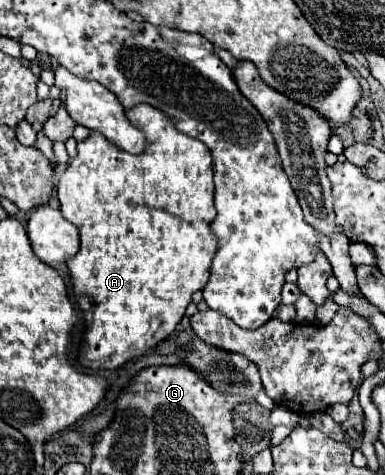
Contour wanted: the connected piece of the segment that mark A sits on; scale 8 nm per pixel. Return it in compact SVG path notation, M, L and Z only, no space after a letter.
M140 104L132 110L126 110L128 120L138 129L146 134L146 142L148 148L144 154L124 154L122 150L118 150L116 146L112 146L102 134L92 134L88 140L78 142L78 156L74 160L68 162L68 168L62 172L60 182L56 186L58 190L58 200L60 200L60 210L64 214L64 218L72 224L76 224L78 232L80 232L80 250L66 260L68 270L70 270L70 282L72 282L72 290L74 290L74 300L76 300L76 308L82 312L84 316L84 340L82 340L82 348L78 350L78 362L86 368L92 370L116 370L120 366L124 366L128 360L146 354L148 350L154 350L160 342L164 342L164 338L168 338L168 334L172 334L176 330L176 326L180 324L186 306L192 302L192 294L196 290L202 290L206 286L206 282L210 280L210 266L212 266L212 258L216 256L218 250L218 242L214 232L210 230L210 224L216 218L216 208L214 208L214 182L212 182L212 156L210 150L196 138L190 138L182 132L178 132L174 128L174 124L160 112L154 110L152 106Z

